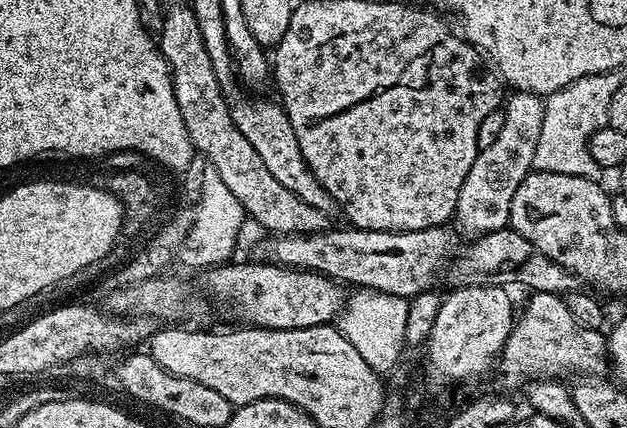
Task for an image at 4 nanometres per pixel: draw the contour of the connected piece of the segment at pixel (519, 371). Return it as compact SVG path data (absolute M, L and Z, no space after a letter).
M538 291L531 298L528 308L521 315L519 312L513 322L512 332L498 356L498 368L505 381L523 384L541 377L564 377L567 371L573 371L571 374L576 377L603 376L610 367L605 336L578 325L578 321L570 317L568 304L561 296Z

